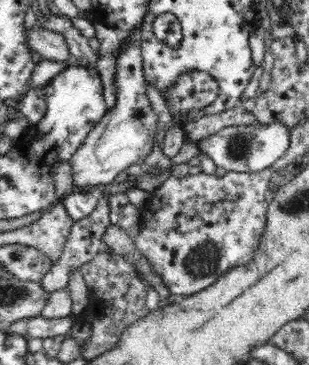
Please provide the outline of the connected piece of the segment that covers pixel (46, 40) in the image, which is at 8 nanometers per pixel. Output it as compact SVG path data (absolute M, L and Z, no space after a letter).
M41 24L25 30L27 47L42 56L43 59L53 62L70 62L73 58L69 45L61 33L42 29Z

